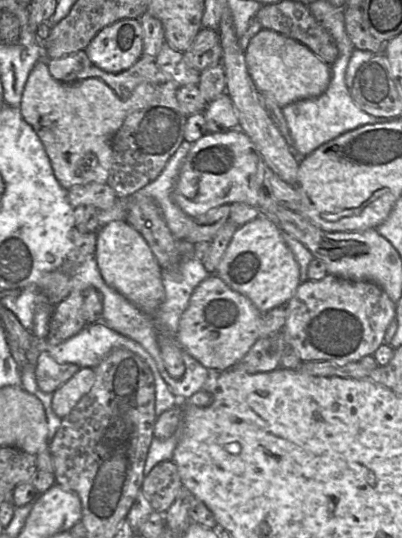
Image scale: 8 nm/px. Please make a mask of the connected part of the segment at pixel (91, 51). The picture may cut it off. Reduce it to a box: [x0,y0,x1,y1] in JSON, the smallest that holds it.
[84,19,143,72]

